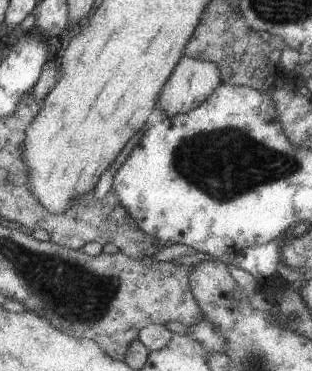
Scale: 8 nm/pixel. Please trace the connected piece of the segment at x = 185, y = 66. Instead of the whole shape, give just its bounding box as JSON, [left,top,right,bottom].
[159,56,221,117]

